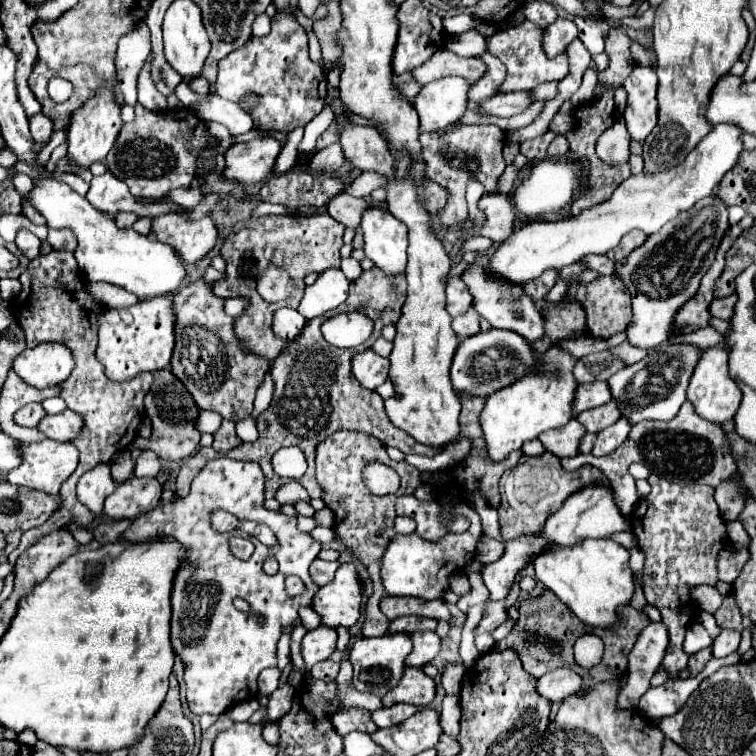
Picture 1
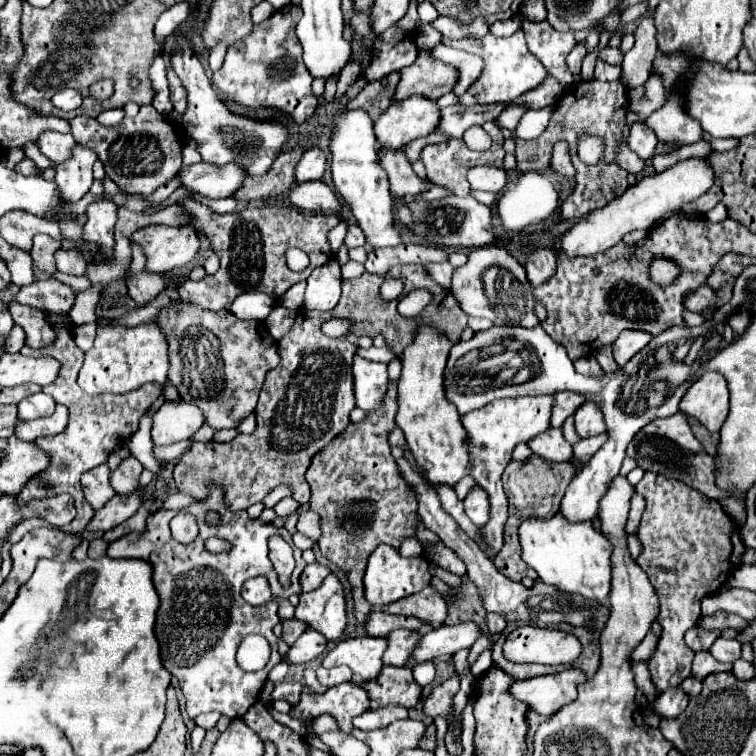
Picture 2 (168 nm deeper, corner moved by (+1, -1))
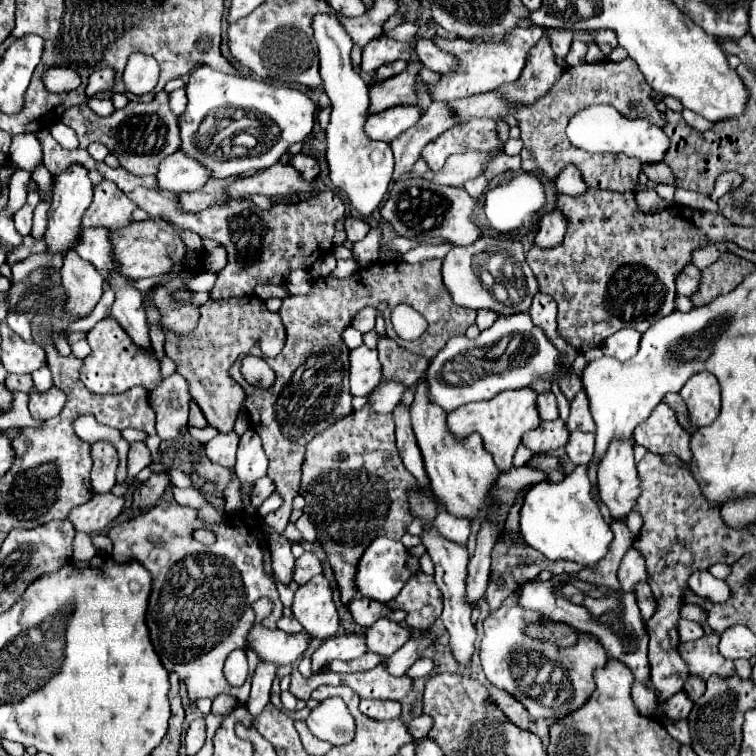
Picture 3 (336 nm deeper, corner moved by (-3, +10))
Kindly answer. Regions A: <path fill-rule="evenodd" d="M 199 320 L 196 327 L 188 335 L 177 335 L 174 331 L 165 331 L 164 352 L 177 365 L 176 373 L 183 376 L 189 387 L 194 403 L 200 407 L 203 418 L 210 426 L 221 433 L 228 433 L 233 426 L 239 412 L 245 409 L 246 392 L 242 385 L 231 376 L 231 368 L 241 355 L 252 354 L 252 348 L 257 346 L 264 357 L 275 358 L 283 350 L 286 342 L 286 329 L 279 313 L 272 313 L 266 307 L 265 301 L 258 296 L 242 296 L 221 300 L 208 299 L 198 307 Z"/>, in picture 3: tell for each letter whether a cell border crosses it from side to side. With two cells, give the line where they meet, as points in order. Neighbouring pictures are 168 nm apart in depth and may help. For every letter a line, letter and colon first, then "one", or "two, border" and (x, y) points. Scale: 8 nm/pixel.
A: one

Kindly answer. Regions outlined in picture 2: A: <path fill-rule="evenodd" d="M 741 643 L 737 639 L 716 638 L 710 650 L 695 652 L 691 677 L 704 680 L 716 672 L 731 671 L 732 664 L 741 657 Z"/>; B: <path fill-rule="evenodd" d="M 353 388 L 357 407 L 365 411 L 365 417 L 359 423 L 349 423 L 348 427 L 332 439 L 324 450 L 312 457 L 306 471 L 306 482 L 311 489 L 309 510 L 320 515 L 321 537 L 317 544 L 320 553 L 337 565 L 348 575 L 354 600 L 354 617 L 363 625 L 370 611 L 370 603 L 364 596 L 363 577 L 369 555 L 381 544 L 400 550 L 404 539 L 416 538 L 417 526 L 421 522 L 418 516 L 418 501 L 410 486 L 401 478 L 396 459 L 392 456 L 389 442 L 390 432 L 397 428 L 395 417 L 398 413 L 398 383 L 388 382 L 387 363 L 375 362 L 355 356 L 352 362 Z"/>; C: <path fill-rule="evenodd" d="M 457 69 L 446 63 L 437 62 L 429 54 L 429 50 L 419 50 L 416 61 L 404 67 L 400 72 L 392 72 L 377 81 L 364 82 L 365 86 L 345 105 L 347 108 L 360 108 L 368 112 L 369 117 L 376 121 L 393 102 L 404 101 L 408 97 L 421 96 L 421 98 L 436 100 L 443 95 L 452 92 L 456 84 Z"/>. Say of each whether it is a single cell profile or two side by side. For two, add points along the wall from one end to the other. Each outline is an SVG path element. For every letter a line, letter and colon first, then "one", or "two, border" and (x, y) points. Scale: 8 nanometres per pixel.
A: two, border (710, 650), (709, 652), (717, 660), (731, 664)
B: two, border (389, 382), (386, 385), (381, 402), (376, 407), (365, 412)
C: two, border (399, 72), (399, 80), (391, 95), (393, 101)

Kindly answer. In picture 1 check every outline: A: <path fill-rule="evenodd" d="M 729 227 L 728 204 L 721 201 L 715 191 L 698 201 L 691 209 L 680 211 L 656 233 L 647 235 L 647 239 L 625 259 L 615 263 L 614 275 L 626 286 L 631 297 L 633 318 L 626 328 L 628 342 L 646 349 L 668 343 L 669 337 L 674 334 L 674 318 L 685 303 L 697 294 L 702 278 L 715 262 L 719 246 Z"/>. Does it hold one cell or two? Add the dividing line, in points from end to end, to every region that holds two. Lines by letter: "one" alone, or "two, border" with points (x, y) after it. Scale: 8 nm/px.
A: one

